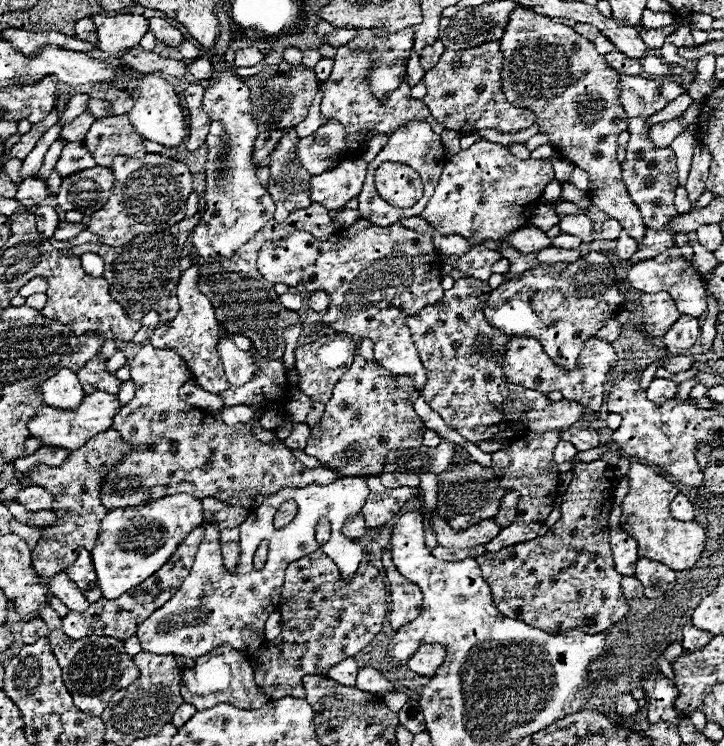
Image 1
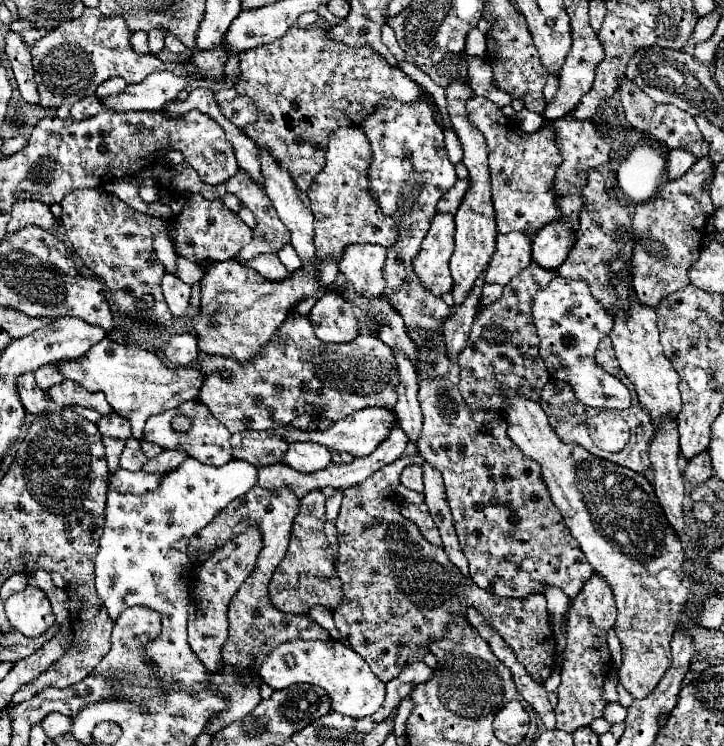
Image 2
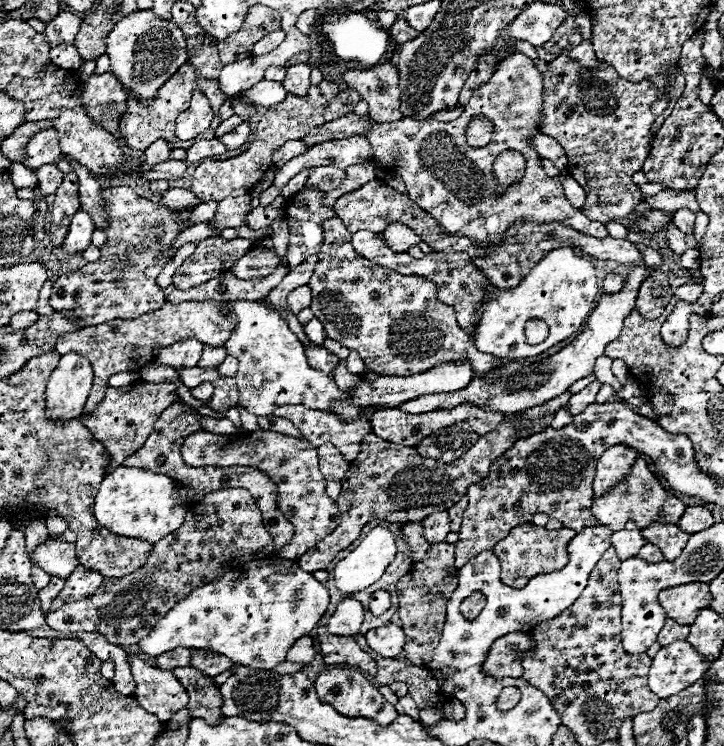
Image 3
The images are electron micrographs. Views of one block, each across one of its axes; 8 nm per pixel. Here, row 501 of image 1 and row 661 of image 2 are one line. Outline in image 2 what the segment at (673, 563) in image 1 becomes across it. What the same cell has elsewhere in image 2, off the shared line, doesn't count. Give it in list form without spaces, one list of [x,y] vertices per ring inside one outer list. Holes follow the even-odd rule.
[[[504,390],[504,392],[510,398],[506,412],[508,436],[528,458],[540,462],[542,478],[550,490],[552,502],[560,510],[574,538],[580,542],[580,548],[586,560],[590,562],[590,566],[596,572],[600,572],[614,590],[614,598],[618,606],[618,620],[614,624],[614,630],[620,644],[624,646],[622,648],[624,662],[618,670],[620,684],[634,698],[644,698],[658,686],[658,682],[670,668],[670,638],[674,636],[674,628],[678,624],[682,604],[686,602],[688,596],[688,578],[682,572],[684,552],[680,538],[678,534],[674,534],[674,530],[670,530],[670,524],[662,514],[662,506],[658,506],[658,498],[646,476],[622,468],[614,462],[602,460],[586,452],[578,444],[560,442],[560,438],[554,434],[552,426],[548,424],[548,418],[540,408],[540,404],[520,398],[512,390]]]

